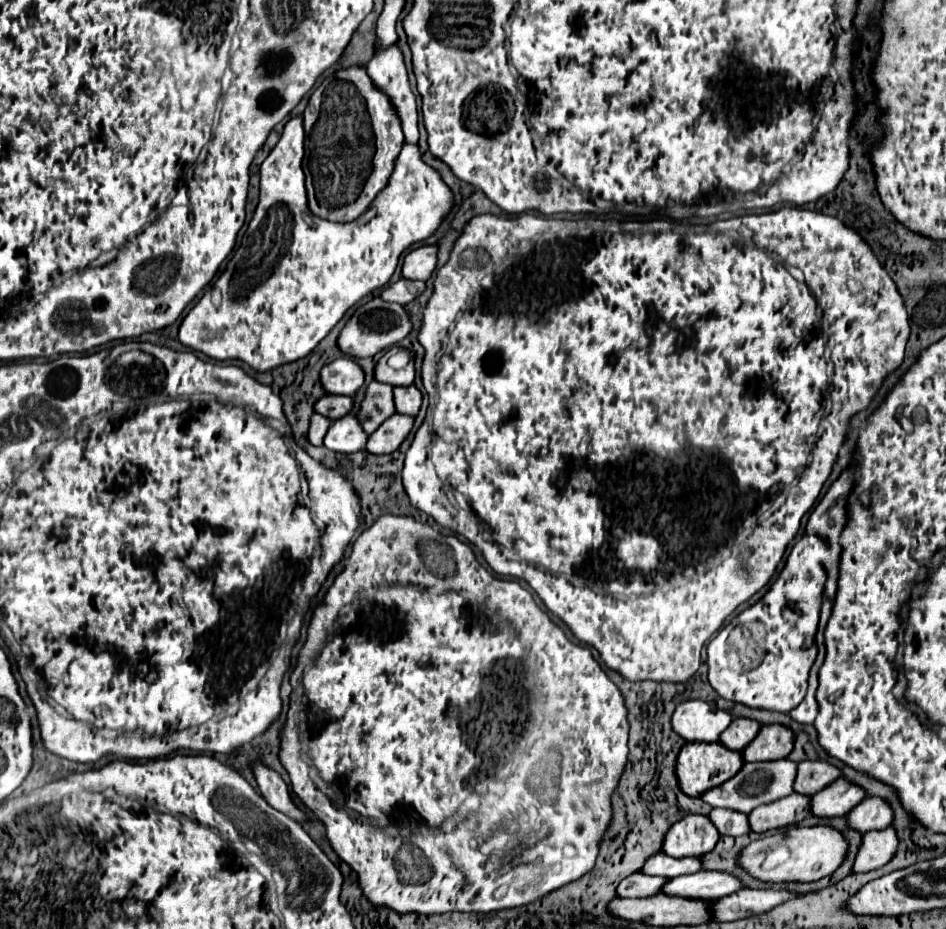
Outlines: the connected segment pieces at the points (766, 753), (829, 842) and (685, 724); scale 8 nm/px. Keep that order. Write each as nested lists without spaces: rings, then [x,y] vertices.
[[[766,724],[758,736],[744,748],[746,762],[758,760],[780,760],[786,758],[794,748],[794,732],[782,724]]]
[[[822,824],[810,828],[792,826],[788,830],[780,830],[772,836],[750,842],[740,852],[740,864],[748,870],[750,876],[762,882],[814,882],[818,878],[830,876],[844,862],[846,854],[848,840],[836,828]]]
[[[686,700],[672,714],[672,728],[688,742],[718,742],[732,716],[704,700]]]

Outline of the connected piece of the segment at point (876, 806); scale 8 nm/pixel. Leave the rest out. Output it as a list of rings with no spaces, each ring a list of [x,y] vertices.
[[[866,796],[850,814],[848,824],[862,834],[868,830],[882,830],[894,822],[890,804],[878,796]]]

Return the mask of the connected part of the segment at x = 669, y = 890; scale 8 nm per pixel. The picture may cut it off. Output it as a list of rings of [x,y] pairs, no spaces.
[[[700,870],[696,874],[678,876],[672,878],[662,892],[682,898],[700,898],[700,900],[720,900],[726,898],[738,890],[742,890],[744,884],[730,872],[718,872],[718,870]]]

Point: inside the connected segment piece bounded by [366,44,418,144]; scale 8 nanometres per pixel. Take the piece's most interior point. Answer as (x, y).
(387, 68)

